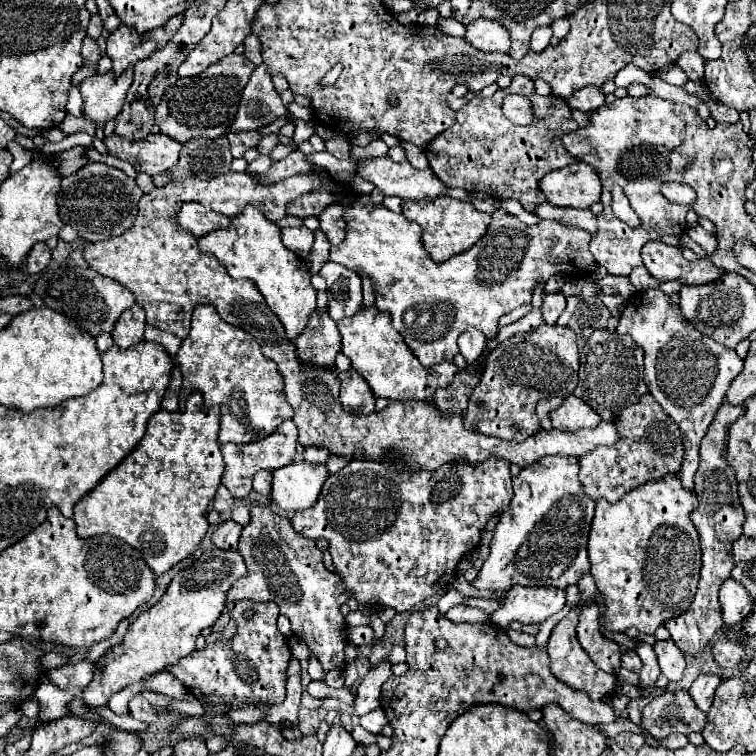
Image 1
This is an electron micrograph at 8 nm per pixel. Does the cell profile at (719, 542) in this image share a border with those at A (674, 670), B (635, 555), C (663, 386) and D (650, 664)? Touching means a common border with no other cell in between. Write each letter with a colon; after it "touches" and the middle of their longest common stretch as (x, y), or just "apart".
A: touches (676, 645)
B: touches (700, 560)
C: touches (699, 445)
D: apart

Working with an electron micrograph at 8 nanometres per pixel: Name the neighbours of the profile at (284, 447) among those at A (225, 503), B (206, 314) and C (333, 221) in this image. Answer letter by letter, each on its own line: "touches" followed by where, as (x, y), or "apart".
A: touches (229, 490)
B: touches (257, 440)
C: apart

